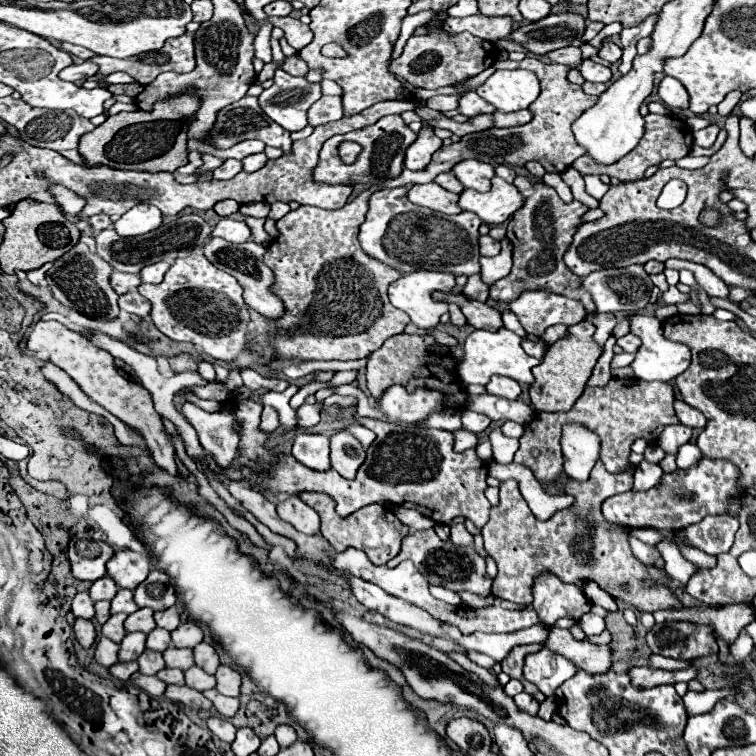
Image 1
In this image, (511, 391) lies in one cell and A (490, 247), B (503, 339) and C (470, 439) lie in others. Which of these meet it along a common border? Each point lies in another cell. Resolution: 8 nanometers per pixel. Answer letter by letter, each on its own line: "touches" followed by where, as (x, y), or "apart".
A: apart
B: touches (503, 375)
C: apart

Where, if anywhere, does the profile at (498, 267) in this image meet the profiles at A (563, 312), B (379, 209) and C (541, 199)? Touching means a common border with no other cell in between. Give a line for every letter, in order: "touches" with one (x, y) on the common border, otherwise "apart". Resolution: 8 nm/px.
A: apart
B: touches (479, 265)
C: touches (512, 260)

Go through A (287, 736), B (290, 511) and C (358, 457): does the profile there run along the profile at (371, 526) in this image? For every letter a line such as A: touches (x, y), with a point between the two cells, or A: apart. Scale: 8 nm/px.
A: apart
B: touches (313, 509)
C: apart

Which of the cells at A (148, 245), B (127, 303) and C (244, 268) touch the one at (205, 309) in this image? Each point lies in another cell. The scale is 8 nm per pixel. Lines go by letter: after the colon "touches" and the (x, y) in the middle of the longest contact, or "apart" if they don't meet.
A: touches (184, 255)
B: touches (147, 299)
C: touches (227, 273)

